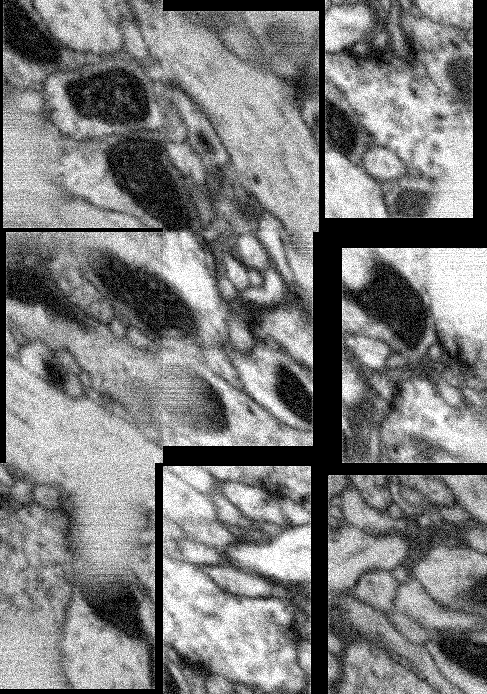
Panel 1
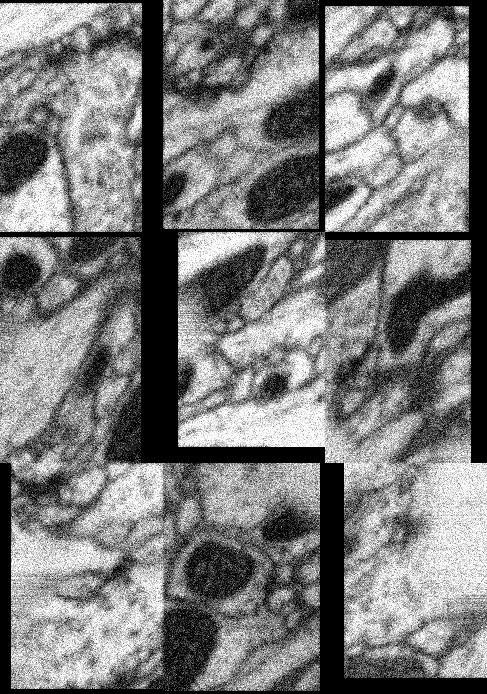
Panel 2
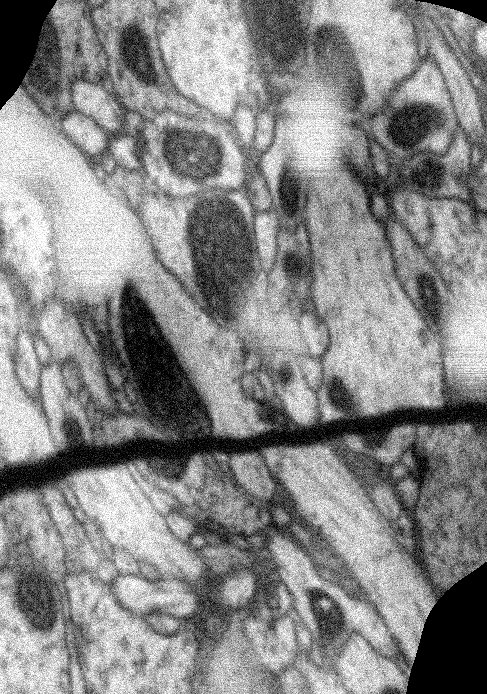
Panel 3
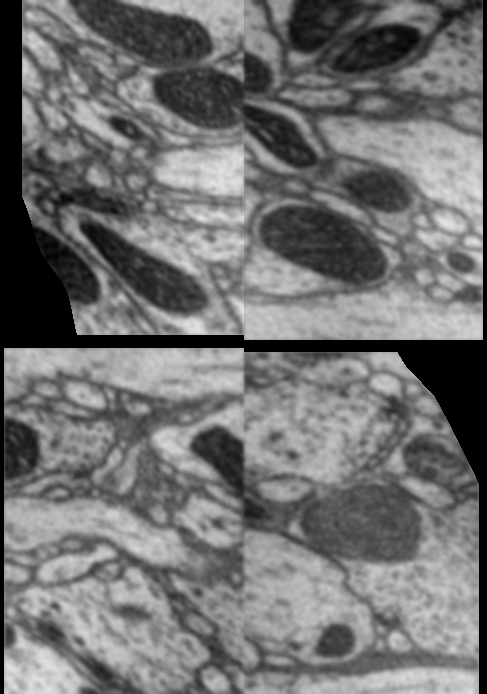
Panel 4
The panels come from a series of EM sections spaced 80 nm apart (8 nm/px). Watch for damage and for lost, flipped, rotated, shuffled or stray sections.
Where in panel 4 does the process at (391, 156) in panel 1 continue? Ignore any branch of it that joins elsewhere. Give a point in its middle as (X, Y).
(289, 493)

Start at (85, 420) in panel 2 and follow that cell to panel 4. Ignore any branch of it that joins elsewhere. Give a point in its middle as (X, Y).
(391, 201)

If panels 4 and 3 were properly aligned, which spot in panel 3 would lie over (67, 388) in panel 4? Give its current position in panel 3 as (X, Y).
(247, 467)

